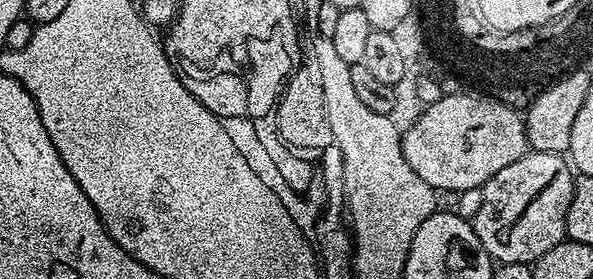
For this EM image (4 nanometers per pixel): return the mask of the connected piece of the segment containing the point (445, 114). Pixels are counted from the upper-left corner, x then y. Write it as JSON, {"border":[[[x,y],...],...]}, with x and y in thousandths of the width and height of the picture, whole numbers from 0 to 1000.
{"border":[[[757,333],[728,376],[718,380],[715,401],[676,477],[683,584],[723,656],[735,685],[755,677],[761,692],[781,692],[786,677],[806,681],[820,649],[831,642],[838,613],[858,599],[858,584],[872,584],[890,541],[889,452],[877,394],[862,387],[830,348],[794,333]]]}

